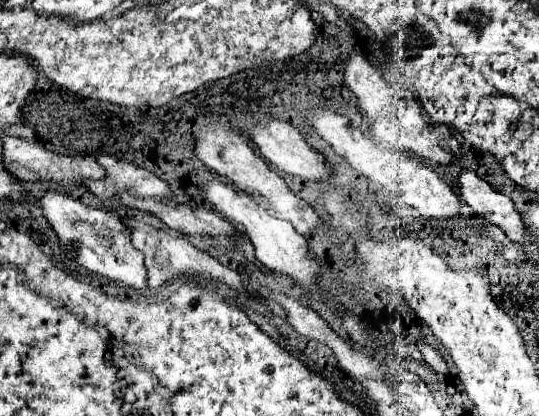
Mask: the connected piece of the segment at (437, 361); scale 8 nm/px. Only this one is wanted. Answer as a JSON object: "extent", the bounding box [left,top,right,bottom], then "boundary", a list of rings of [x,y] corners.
{"extent":[420,339,450,373],"boundary":[[[420,339],[420,351],[424,353],[424,359],[426,359],[426,363],[434,369],[434,371],[438,371],[438,373],[450,373],[450,367],[448,367],[448,363],[444,361],[444,357],[440,355],[440,351],[436,351],[434,347],[430,347],[428,343],[424,343],[422,339]]]}

